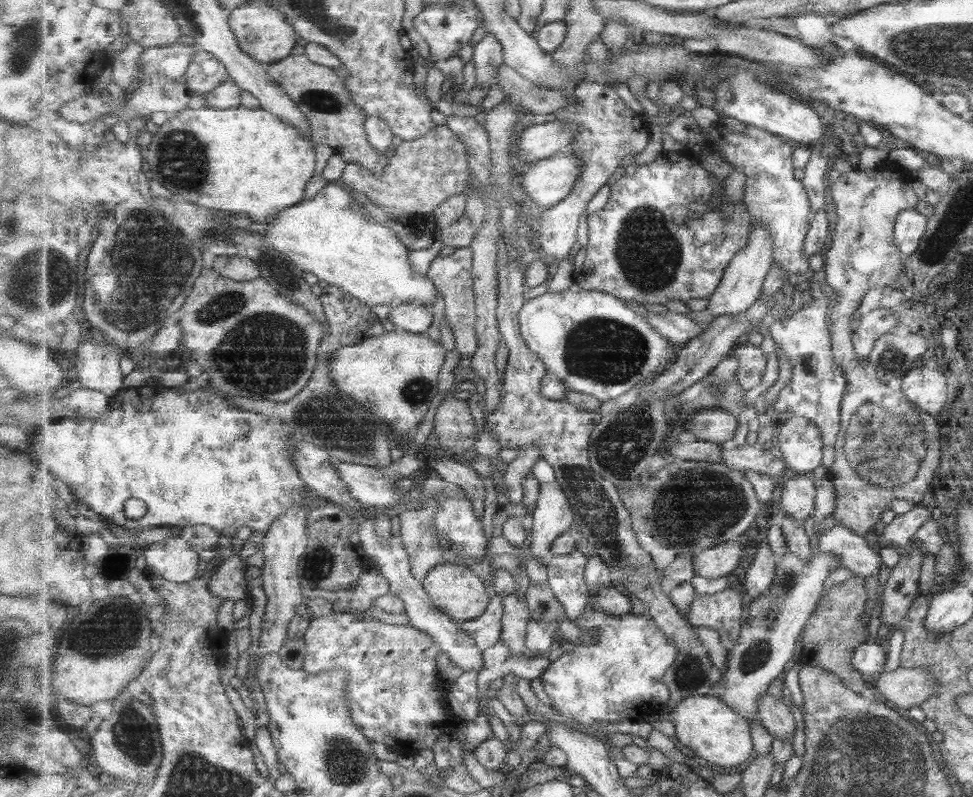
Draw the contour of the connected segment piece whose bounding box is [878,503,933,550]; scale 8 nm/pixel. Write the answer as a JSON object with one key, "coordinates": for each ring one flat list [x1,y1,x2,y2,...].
{"coordinates":[[921,503,906,513,896,515,894,519,884,528,882,535,878,536,881,548,901,547,908,549,911,539,916,536,916,532,933,517,931,510]]}

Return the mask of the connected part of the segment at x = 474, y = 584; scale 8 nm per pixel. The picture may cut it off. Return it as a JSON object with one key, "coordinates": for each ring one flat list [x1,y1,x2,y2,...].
{"coordinates":[[443,562,433,567,422,583,433,604,458,623,480,617,488,608,492,595,488,593,487,584,478,571,460,563]]}

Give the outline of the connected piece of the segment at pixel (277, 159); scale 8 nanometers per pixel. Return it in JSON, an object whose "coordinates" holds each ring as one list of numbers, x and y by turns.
{"coordinates":[[193,104,173,114,167,122,159,126,157,132,153,135,144,160,150,166,153,178,171,191,175,199,191,202,203,208,212,208,213,210,223,210,229,213,243,212,253,222,265,225,272,223,273,220,277,218,277,214,282,210,303,203,305,186,307,186,307,182,313,178,315,166,317,166,315,144,307,137,304,137,297,127,286,123,281,117,271,114,268,110,263,108,250,109,243,105,227,110,217,110,216,108,209,108,208,106,199,107]]}

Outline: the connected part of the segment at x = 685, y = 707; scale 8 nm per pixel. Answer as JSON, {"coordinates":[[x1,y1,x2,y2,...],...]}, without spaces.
{"coordinates":[[691,696,685,698,673,711,675,740,685,751,731,771,751,758,755,748,751,740,749,720,743,718,736,708,725,703,725,700,713,696]]}

